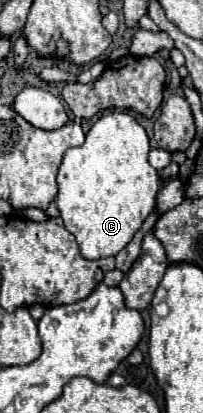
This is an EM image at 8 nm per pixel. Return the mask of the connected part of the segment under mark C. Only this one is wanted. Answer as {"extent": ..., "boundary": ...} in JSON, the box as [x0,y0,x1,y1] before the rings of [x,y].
{"extent":[56,112,158,260],"boundary":[[[128,112],[104,114],[86,134],[86,142],[70,148],[58,170],[56,204],[66,228],[76,236],[82,256],[90,260],[116,256],[156,208],[158,170],[148,162],[150,138]]]}

